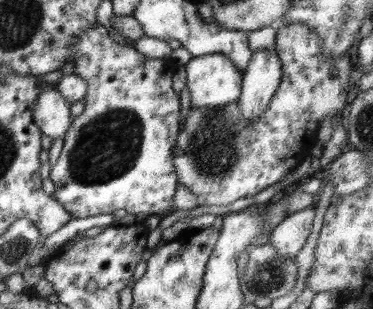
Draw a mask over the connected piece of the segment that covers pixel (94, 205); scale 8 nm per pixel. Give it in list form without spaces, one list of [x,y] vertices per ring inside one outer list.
[[[95,24],[91,28],[83,29],[83,33],[79,33],[79,37],[75,37],[73,47],[73,59],[75,72],[73,74],[79,76],[88,84],[88,92],[83,99],[85,103],[84,111],[81,115],[73,119],[71,129],[63,138],[63,147],[61,156],[56,163],[52,164],[49,178],[55,186],[53,196],[70,212],[72,219],[97,216],[100,214],[112,214],[114,210],[126,210],[129,214],[135,214],[140,218],[143,216],[152,216],[152,220],[158,214],[164,214],[169,208],[172,212],[174,208],[174,194],[179,185],[178,176],[174,167],[174,150],[177,144],[177,136],[179,136],[179,114],[180,109],[180,94],[173,89],[172,78],[176,72],[176,64],[168,57],[163,59],[147,59],[145,56],[139,55],[136,47],[131,47],[129,44],[123,46],[116,42],[109,32],[100,24]]]

